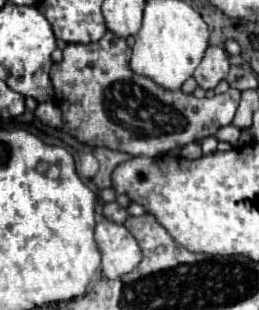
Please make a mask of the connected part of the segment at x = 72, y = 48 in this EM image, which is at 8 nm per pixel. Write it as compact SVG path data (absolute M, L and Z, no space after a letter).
M108 32L102 40L94 44L68 44L64 48L64 58L60 64L52 64L50 78L54 86L54 98L62 110L62 132L74 136L90 148L110 148L130 156L162 156L170 150L182 148L190 142L200 142L206 136L216 134L218 128L232 124L234 112L240 102L240 90L230 88L224 94L212 98L194 98L182 90L168 90L158 86L154 80L132 72L130 54L126 40Z

